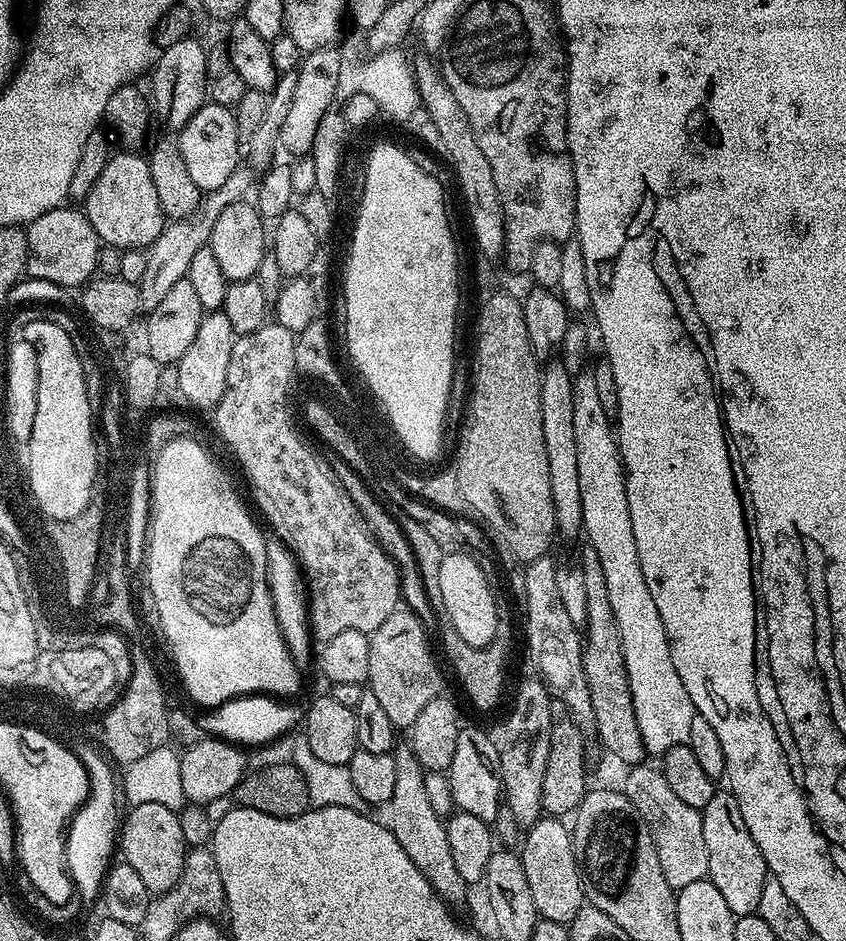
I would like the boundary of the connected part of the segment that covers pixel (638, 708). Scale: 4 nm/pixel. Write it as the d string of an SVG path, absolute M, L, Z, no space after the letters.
M579 373L572 384L574 390L574 405L573 405L573 425L574 425L574 442L578 448L578 486L581 489L582 497L582 518L584 519L583 535L586 537L586 543L594 546L594 551L598 554L598 562L602 562L602 574L606 574L606 591L610 597L610 606L614 610L614 622L618 622L618 634L622 642L622 654L626 662L626 674L630 682L630 694L634 702L634 714L638 720L638 730L642 736L645 753L663 754L666 750L670 750L670 746L678 746L686 744L690 738L690 722L697 716L696 707L690 702L690 694L686 694L686 686L682 686L682 678L678 678L678 670L674 670L674 662L670 658L670 646L666 638L666 630L662 626L662 618L658 615L658 606L654 606L654 598L650 598L650 586L646 586L646 578L642 578L642 566L638 562L638 546L634 542L634 526L630 522L630 510L626 502L626 486L624 485L624 466L619 456L619 445L615 437L614 426L609 414L604 412L604 408L600 405L598 394L596 394L596 384L593 373Z

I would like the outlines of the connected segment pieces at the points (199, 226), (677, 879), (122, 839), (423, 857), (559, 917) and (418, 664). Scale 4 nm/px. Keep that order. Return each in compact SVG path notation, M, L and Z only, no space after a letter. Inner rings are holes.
M237 166L234 174L226 182L226 186L220 186L218 190L207 193L201 199L198 210L185 220L173 220L165 223L162 234L147 249L148 261L146 262L146 274L142 274L142 282L138 285L140 290L140 307L145 313L153 312L162 302L164 295L171 290L174 282L185 279L190 270L190 261L194 259L194 253L199 248L205 247L212 239L214 222L218 222L218 214L226 210L234 202L245 199L254 186L253 169L248 166Z
M632 766L627 769L628 777L624 780L622 791L634 810L638 810L654 838L654 850L658 850L658 863L662 866L662 875L666 877L666 882L673 890L679 890L690 886L690 882L705 879L708 875L706 842L702 839L701 809L681 802L674 790L670 790L659 767L644 767Z
M146 802L133 805L129 814L123 817L118 834L118 848L122 850L123 861L134 867L148 892L159 894L170 890L180 881L182 866L188 853L182 838L179 815L163 805Z
M400 746L395 749L394 794L390 794L386 805L388 820L386 826L398 838L398 846L406 850L410 862L422 870L426 882L434 886L434 890L449 906L457 906L467 898L470 886L458 874L454 866L454 858L450 855L450 846L446 839L446 823L436 813L434 806L430 806L430 794L426 794L426 782L424 781L425 768L415 758L415 754L408 746Z
M541 818L523 833L518 855L522 870L526 870L526 883L534 897L537 917L541 920L571 924L578 910L585 907L584 884L580 880L580 868L574 858L572 833L569 825L560 818Z
M407 610L392 612L370 636L370 670L366 684L398 730L411 729L418 714L442 692L440 668L432 657L428 636L417 616Z

